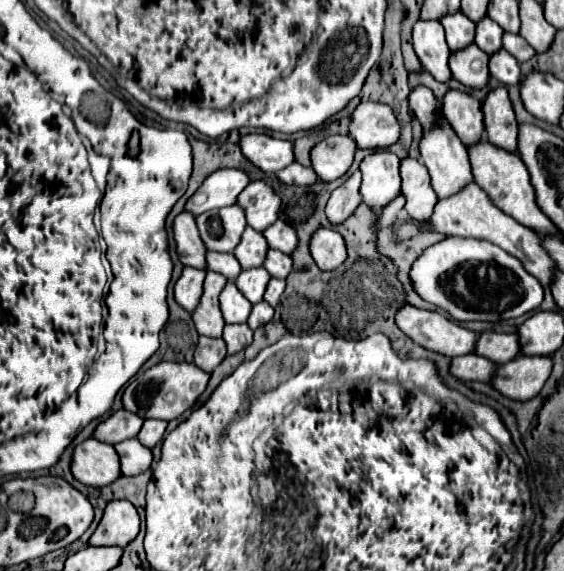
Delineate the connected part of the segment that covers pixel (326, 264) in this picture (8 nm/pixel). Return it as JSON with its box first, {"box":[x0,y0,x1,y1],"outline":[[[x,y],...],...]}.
{"box":[311,229,345,271],"outline":[[[319,229],[311,239],[311,255],[323,271],[337,269],[345,259],[345,239],[333,229]]]}

